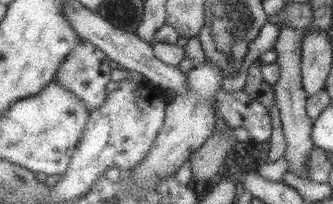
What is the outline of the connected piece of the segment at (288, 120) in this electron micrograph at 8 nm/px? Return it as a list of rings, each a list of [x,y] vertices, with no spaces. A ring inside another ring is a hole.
[[[277,23],[277,26],[279,26],[279,35],[275,39],[273,50],[276,53],[274,62],[279,66],[280,72],[277,81],[271,84],[271,88],[275,96],[274,107],[279,110],[283,139],[285,139],[284,159],[288,163],[288,171],[291,171],[295,177],[307,179],[307,170],[305,170],[303,163],[307,163],[309,153],[311,153],[314,145],[310,136],[312,121],[311,118],[307,117],[305,111],[308,97],[303,91],[300,81],[301,42],[304,31],[299,28],[295,29],[291,25],[285,25],[285,23]]]

